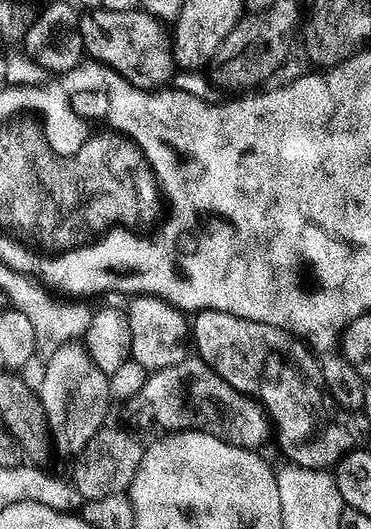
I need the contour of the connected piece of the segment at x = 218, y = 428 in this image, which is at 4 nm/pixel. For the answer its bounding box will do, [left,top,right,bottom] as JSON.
[131,357,271,449]

